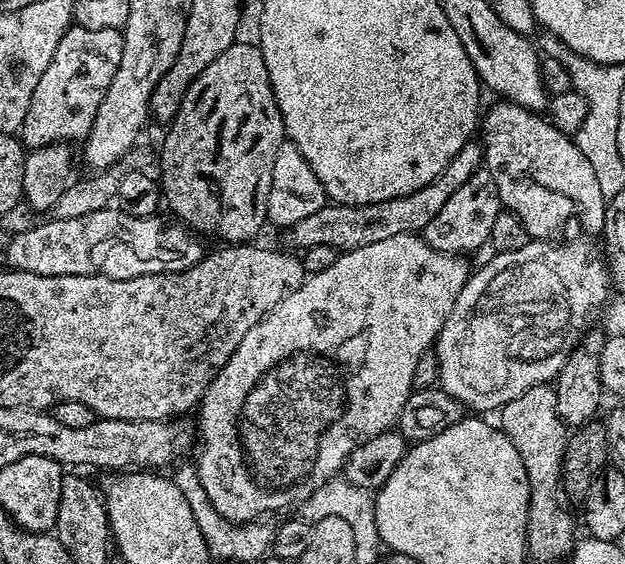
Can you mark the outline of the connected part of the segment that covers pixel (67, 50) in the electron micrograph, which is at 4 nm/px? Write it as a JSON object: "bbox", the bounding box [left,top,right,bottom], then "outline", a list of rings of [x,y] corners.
{"bbox":[20,24,122,147],"outline":[[[77,24],[71,25],[56,48],[56,56],[52,56],[52,64],[44,68],[44,76],[40,76],[36,92],[32,92],[32,104],[28,104],[28,116],[22,121],[20,131],[21,141],[27,147],[51,146],[53,142],[78,140],[80,128],[87,128],[86,124],[78,124],[76,116],[78,80],[106,80],[108,85],[112,84],[120,68],[122,43],[122,30],[93,30]]]}

